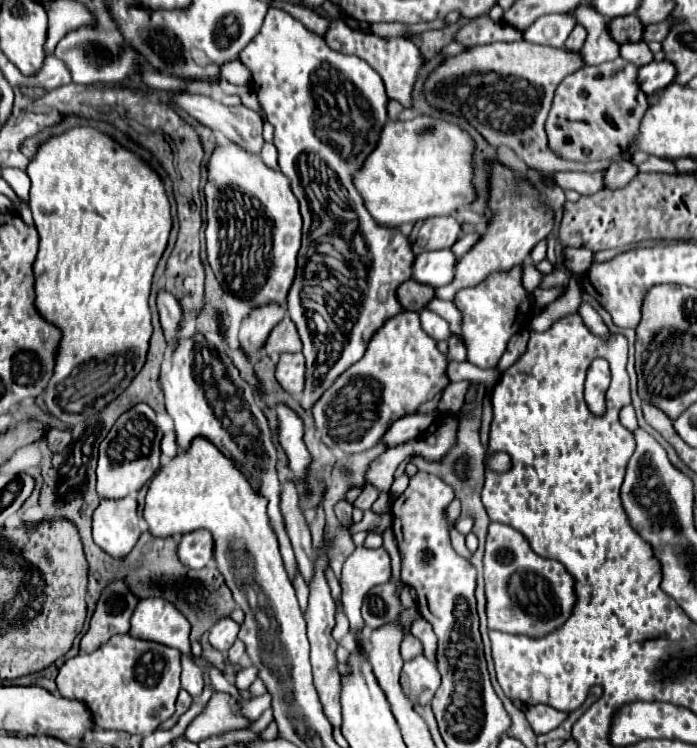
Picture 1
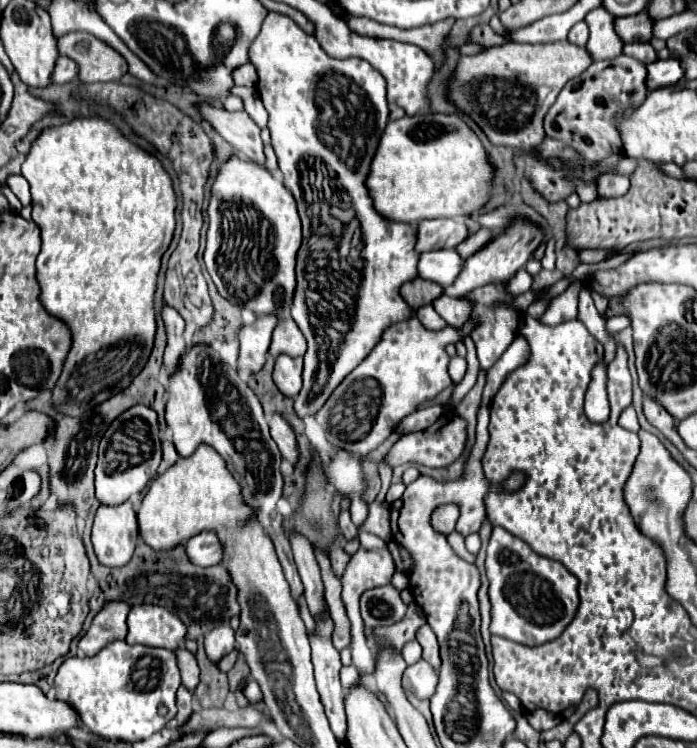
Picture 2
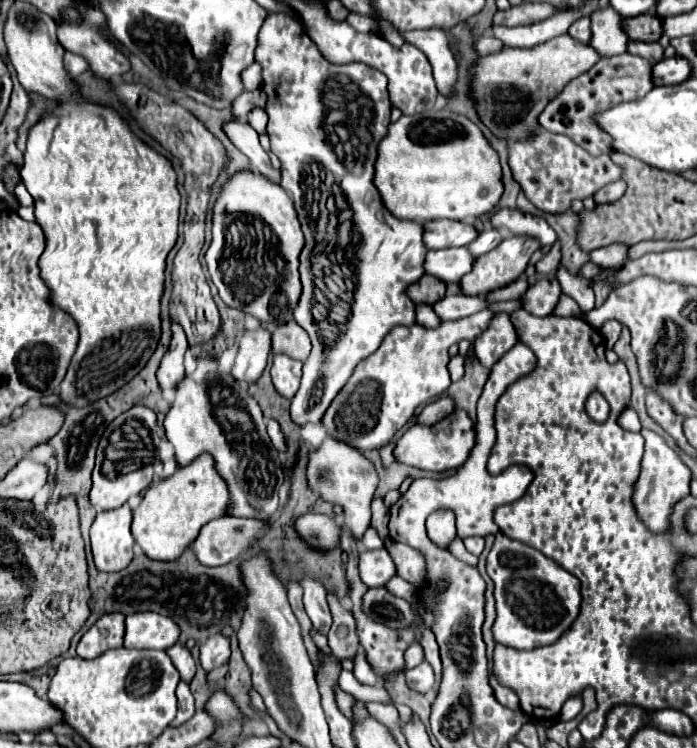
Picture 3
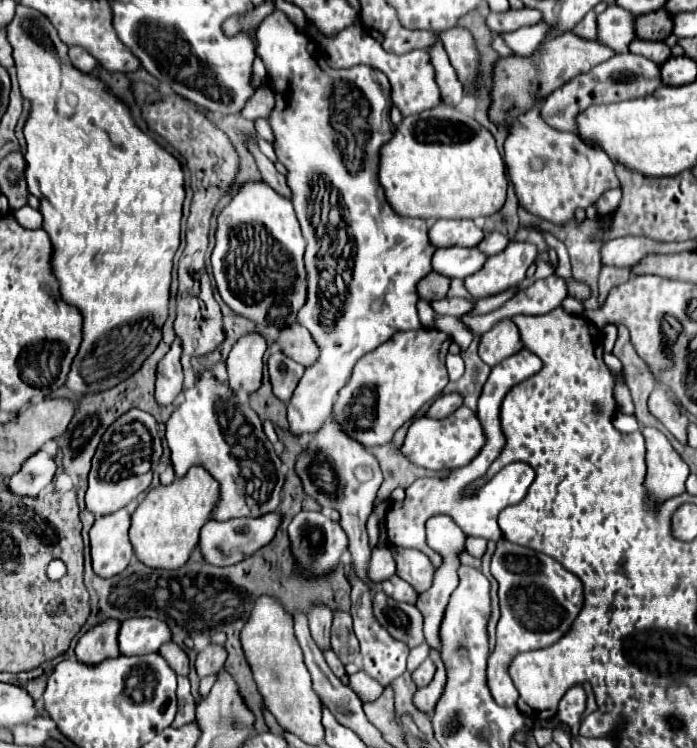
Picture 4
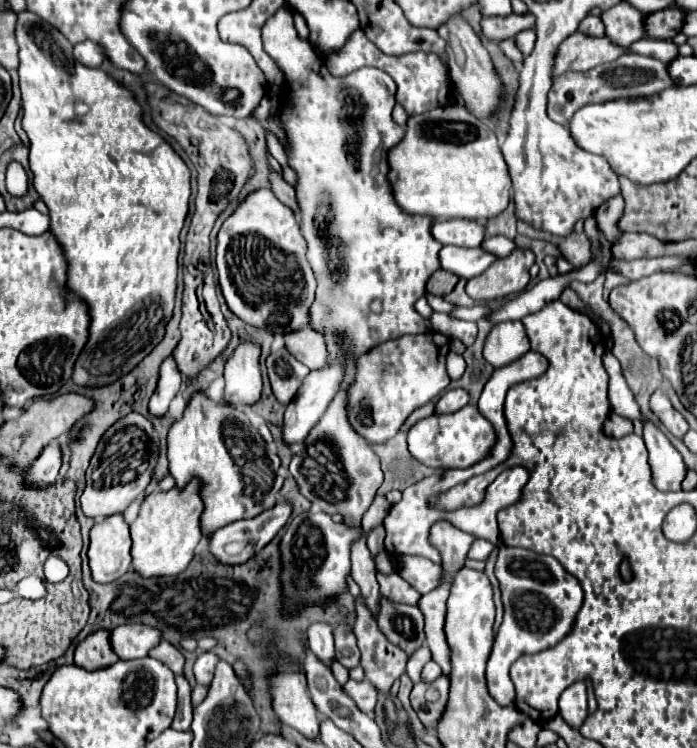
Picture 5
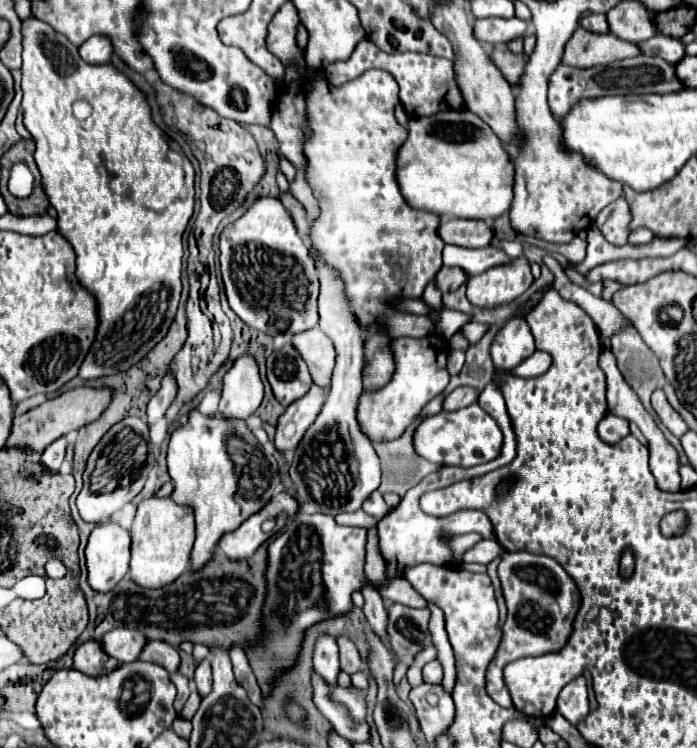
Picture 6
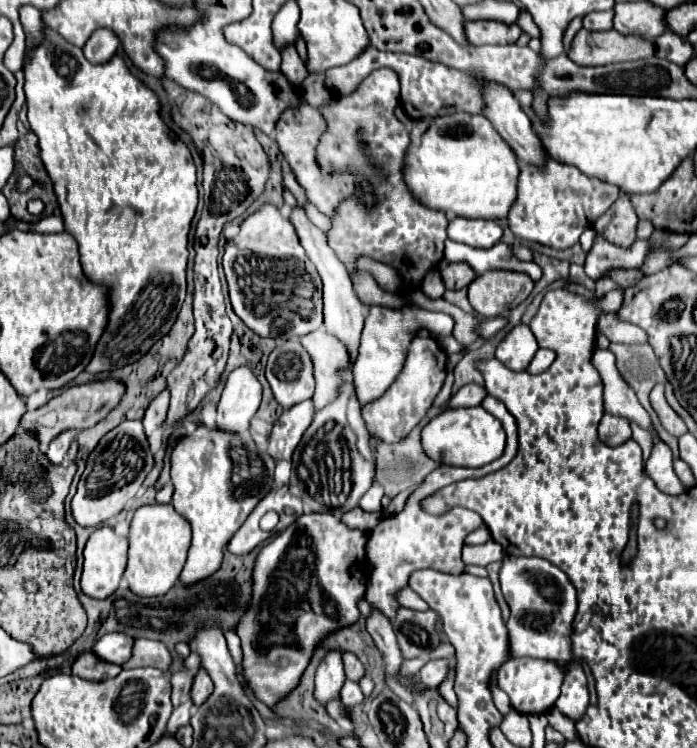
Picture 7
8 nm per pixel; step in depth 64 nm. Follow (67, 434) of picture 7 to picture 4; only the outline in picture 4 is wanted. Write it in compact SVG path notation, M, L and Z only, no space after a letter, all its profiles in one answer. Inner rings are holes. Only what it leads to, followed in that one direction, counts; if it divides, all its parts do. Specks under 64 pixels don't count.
M42 450L34 454L30 460L26 460L22 470L10 476L8 484L10 484L10 490L14 490L14 494L38 496L46 486L52 484L54 474L56 474L54 456Z

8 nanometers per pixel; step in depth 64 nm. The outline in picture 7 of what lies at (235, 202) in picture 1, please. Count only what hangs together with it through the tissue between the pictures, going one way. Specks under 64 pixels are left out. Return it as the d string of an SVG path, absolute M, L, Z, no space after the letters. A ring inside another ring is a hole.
M272 204L240 224L240 232L226 242L222 258L230 300L236 316L262 338L300 338L322 326L322 282L314 264L306 258L290 220L284 220Z

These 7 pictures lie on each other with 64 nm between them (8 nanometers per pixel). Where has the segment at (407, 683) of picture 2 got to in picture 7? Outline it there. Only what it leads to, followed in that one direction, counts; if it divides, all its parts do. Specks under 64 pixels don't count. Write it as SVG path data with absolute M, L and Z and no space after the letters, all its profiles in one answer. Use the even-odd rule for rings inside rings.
M430 660L422 670L420 670L420 678L426 686L436 688L442 684L442 680L448 676L450 670L450 662L448 660Z

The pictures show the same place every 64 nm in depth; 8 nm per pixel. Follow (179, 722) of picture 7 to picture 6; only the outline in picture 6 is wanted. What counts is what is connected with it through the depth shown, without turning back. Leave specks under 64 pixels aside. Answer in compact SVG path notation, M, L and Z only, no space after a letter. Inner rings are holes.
M196 690L190 694L190 698L186 700L186 704L184 704L184 710L182 710L182 718L184 720L190 720L192 716L194 716L194 712L198 710L198 706L200 706L200 694L196 694Z

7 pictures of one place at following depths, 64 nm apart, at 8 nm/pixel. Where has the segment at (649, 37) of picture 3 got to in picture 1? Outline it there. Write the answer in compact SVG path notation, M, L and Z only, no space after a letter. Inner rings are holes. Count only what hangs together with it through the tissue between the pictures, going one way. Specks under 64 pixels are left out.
M630 14L630 16L622 16L622 18L612 18L608 22L608 30L618 44L640 42L642 34L644 34L644 24L636 14Z

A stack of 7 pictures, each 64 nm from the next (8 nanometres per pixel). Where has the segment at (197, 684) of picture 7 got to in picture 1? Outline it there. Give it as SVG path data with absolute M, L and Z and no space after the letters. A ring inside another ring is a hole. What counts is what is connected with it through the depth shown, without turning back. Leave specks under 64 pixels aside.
M222 618L214 624L214 628L210 630L210 636L208 636L208 642L214 650L220 650L220 652L228 652L230 646L234 644L236 640L236 634L238 634L240 626L230 620L230 618Z

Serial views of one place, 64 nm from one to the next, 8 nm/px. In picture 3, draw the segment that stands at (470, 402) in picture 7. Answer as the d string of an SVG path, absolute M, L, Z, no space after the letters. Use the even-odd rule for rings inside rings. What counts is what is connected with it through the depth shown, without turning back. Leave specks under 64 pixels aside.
M442 396L442 398L438 398L438 400L430 402L430 404L422 410L422 414L418 416L418 422L420 422L420 424L440 422L440 420L442 420L442 418L446 418L448 414L452 414L452 412L454 412L454 408L456 408L454 400L452 400L452 398L448 398L448 396Z

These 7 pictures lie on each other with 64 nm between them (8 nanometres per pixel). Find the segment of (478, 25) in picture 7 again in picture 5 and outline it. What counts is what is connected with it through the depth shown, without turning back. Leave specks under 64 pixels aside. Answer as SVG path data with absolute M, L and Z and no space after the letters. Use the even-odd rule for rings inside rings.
M518 14L490 16L490 18L482 18L480 26L482 26L482 34L488 40L502 42L506 38L514 38L522 30L530 30L534 26L534 16L532 14L524 14L524 16L518 16Z

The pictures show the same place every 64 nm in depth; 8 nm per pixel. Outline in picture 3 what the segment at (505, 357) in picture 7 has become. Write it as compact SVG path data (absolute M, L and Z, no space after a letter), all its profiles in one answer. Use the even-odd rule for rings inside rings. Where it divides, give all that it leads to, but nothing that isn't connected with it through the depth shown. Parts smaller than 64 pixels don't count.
M496 314L488 330L482 332L474 342L474 352L484 366L494 366L514 344L518 334L508 318L508 314Z

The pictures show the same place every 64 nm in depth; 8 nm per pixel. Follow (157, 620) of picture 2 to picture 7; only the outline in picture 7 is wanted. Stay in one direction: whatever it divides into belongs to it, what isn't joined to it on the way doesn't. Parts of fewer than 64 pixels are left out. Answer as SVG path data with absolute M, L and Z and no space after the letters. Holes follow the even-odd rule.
M106 634L92 646L92 652L104 662L112 662L112 664L122 666L126 662L126 658L130 658L130 646L132 646L130 636Z

